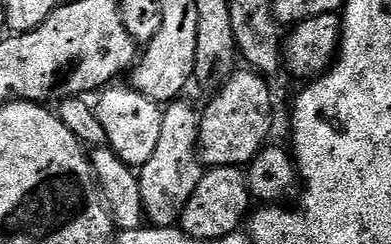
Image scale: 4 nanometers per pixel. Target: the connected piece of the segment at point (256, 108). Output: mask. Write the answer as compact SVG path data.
M237 68L219 91L210 97L211 102L200 113L198 128L198 156L204 167L244 167L263 150L267 142L265 140L275 128L275 109L273 110L273 98L268 84L266 77L260 73L248 68Z

